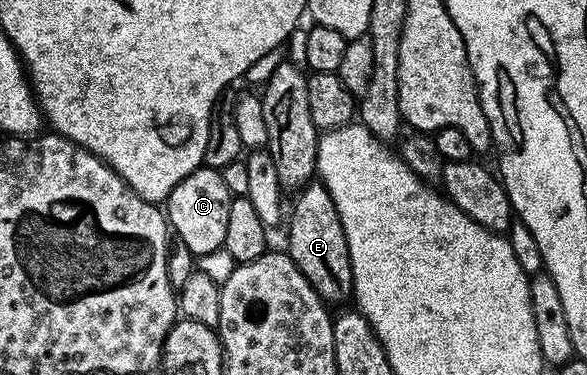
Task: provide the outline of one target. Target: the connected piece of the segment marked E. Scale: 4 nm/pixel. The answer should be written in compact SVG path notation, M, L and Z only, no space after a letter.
M311 183L301 190L298 202L294 210L289 210L288 223L290 219L290 247L288 254L298 265L298 270L308 279L310 286L316 291L316 295L326 303L327 306L342 305L348 302L354 295L354 276L350 266L350 252L348 251L348 239L344 235L344 227L340 223L340 215L328 195L326 186L321 183Z

